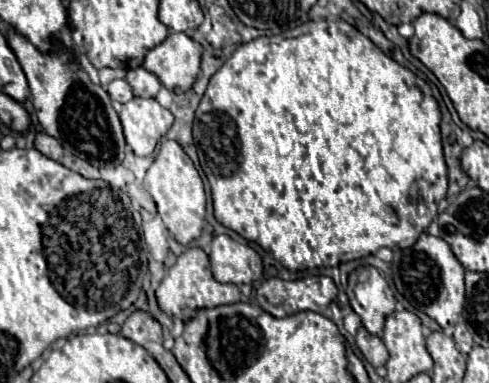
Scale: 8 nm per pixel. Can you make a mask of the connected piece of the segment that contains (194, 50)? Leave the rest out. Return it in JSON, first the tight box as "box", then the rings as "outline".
{"box":[143,32,201,94],"outline":[[[173,32],[147,52],[143,68],[155,74],[167,90],[185,94],[199,74],[199,62],[201,46],[187,34]]]}

